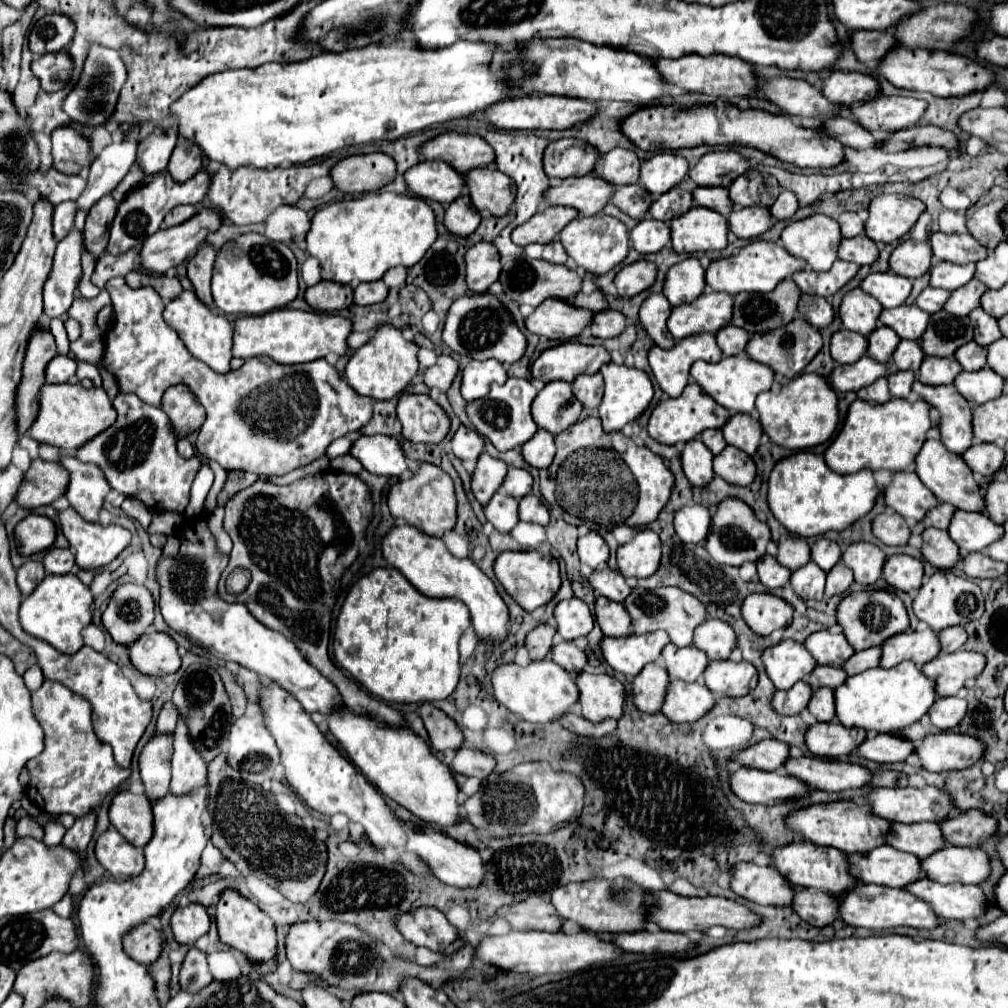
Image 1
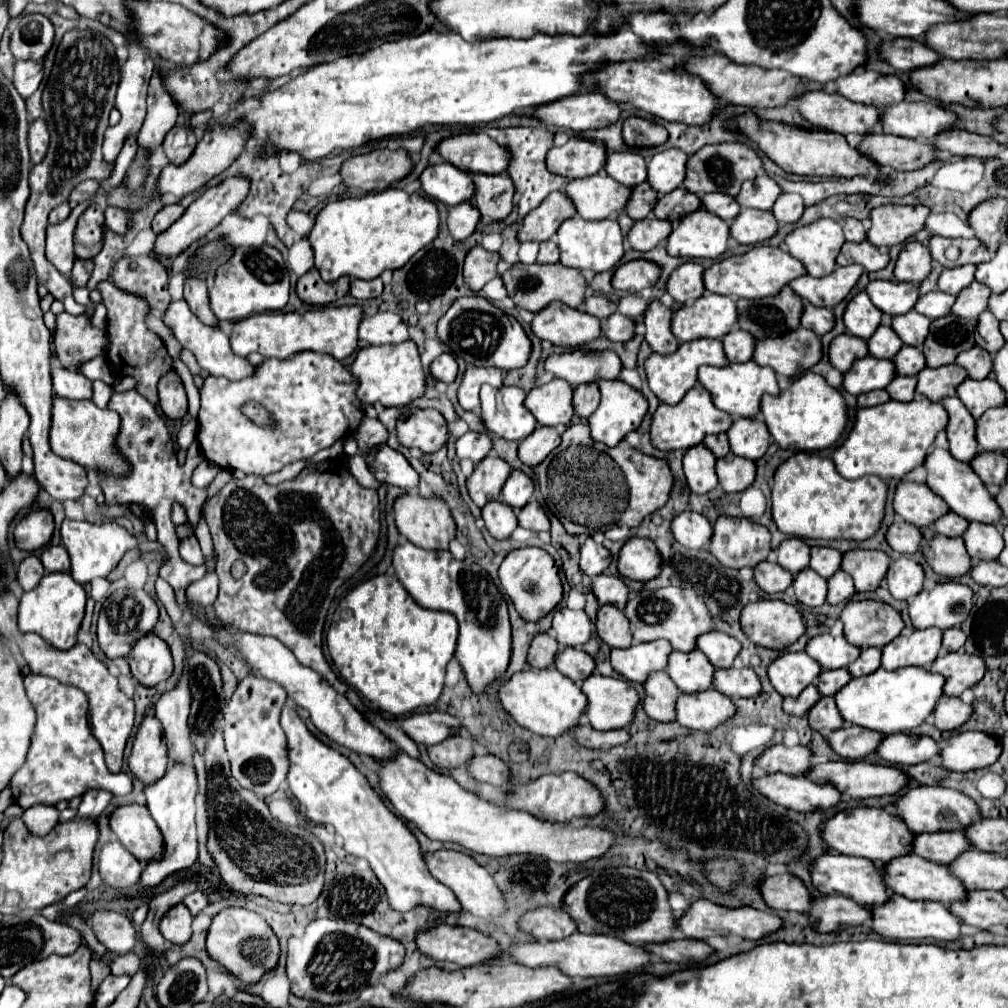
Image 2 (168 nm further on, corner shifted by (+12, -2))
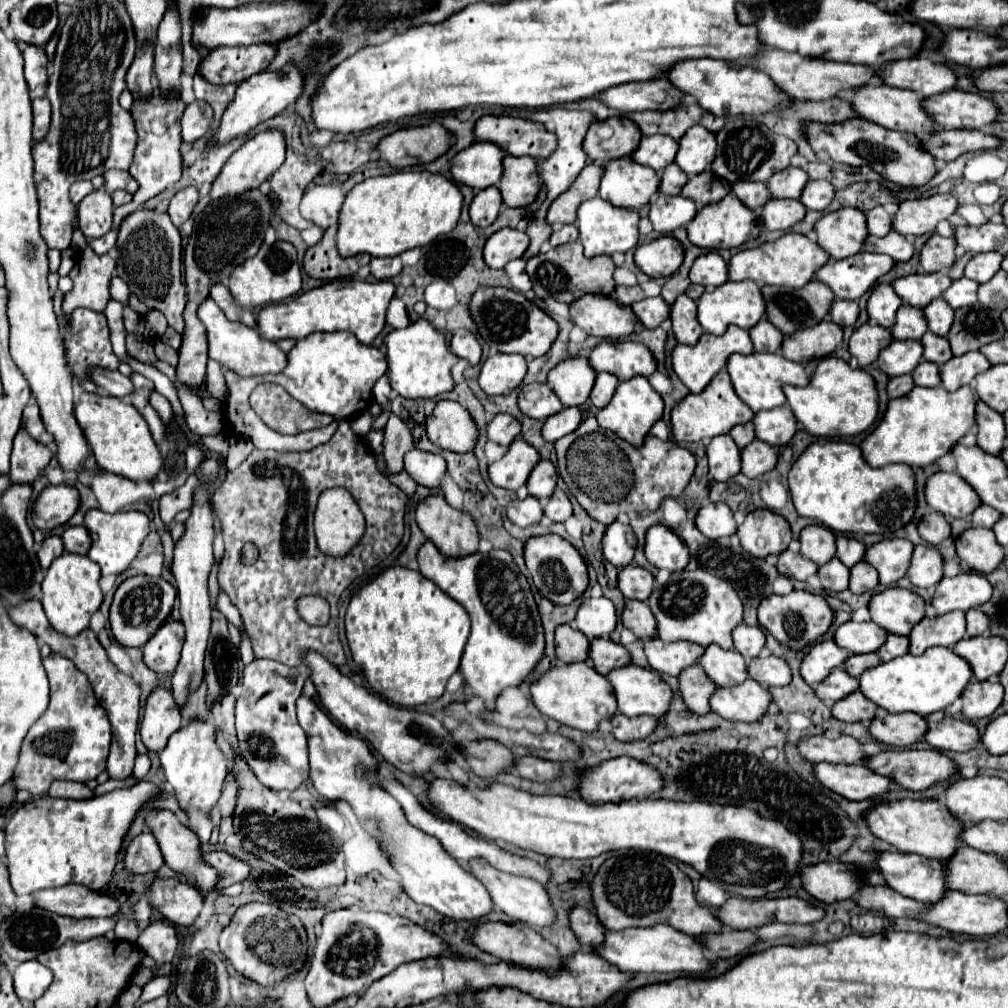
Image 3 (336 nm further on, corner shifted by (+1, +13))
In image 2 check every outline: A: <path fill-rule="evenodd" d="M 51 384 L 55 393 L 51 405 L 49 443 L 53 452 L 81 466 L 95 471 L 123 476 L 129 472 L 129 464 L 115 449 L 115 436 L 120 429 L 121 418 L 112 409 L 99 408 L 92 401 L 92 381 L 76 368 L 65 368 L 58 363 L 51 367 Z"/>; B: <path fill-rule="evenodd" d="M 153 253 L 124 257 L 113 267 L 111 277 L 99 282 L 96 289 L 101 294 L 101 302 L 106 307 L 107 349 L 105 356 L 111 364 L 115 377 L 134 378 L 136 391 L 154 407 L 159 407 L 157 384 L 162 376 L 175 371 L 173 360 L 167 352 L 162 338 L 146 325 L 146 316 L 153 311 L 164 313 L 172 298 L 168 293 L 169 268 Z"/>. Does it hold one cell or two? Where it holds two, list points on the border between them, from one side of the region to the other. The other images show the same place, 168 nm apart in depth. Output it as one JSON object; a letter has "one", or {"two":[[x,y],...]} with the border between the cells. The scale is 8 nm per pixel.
{"A":{"two":[[55,396],[58,395],[72,399],[90,399]]},"B":{"two":[[110,278],[120,288],[141,295],[151,310]]}}

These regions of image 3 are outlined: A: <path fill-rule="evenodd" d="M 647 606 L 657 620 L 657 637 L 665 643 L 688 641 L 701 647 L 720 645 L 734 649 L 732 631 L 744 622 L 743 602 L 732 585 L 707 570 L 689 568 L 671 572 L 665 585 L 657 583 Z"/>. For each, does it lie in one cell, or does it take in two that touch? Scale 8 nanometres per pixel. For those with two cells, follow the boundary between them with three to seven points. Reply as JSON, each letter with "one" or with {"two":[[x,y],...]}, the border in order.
{"A":"one"}

